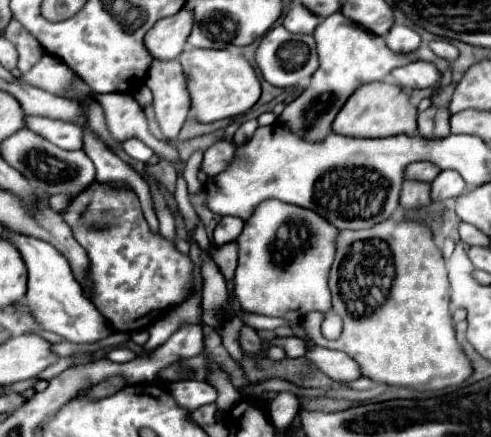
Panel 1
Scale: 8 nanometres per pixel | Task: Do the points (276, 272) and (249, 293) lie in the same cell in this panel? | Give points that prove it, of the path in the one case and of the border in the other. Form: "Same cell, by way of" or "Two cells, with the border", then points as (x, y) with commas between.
Same cell, by way of (247, 288)

